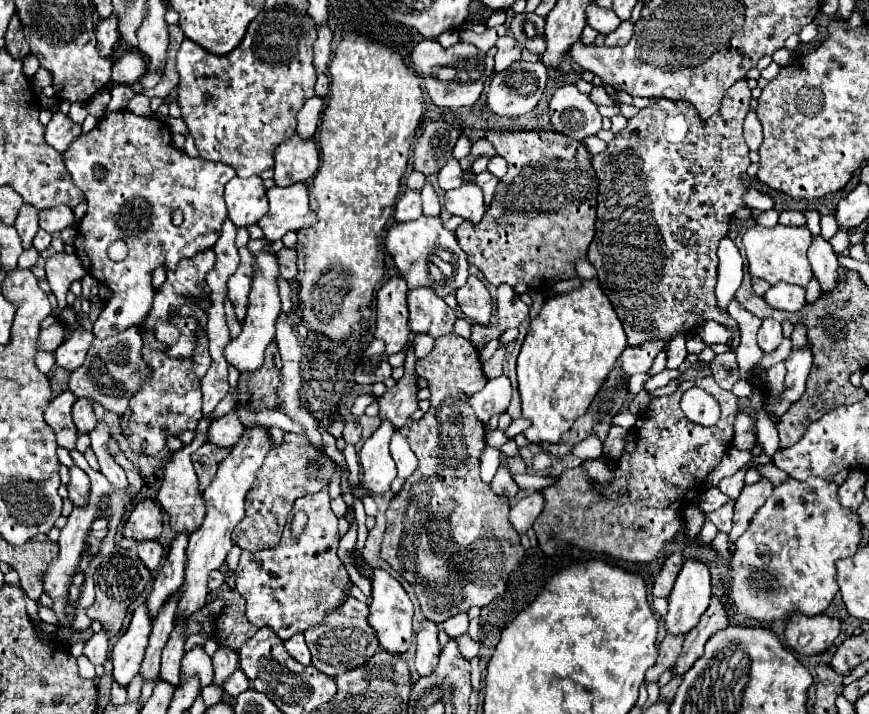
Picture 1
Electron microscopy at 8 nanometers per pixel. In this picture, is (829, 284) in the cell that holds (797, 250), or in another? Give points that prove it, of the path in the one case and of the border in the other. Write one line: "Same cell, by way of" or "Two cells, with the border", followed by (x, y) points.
Two cells, with the border (812, 236), (810, 249), (808, 250), (808, 258), (813, 270), (813, 276)

